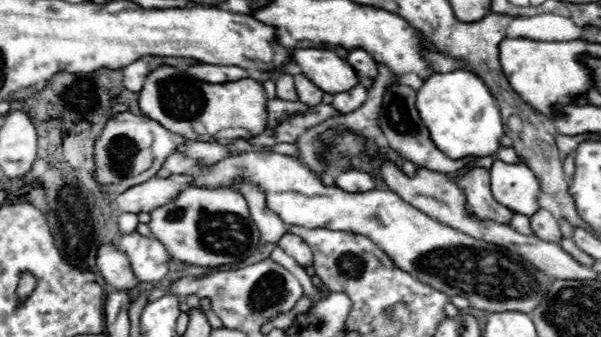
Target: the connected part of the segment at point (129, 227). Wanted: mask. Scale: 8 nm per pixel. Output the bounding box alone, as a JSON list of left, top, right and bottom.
[118,213,138,233]

